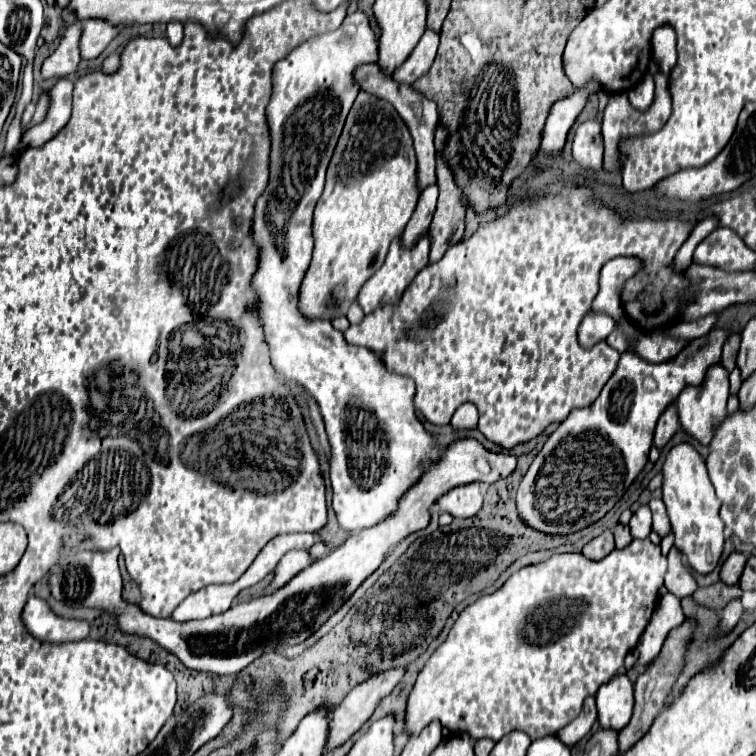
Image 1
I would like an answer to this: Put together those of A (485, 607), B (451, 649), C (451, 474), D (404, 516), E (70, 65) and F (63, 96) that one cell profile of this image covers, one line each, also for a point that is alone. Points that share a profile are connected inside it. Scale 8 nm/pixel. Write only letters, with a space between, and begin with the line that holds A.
A B
C D
E
F

